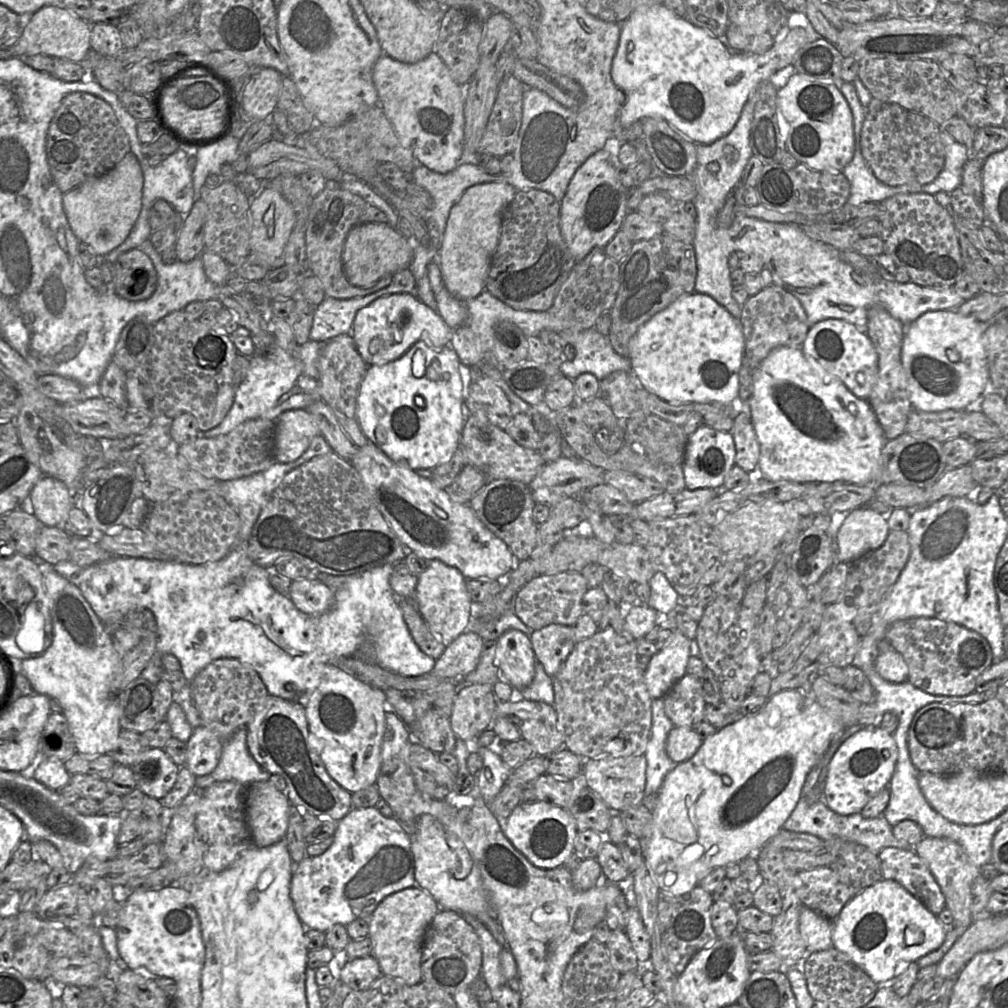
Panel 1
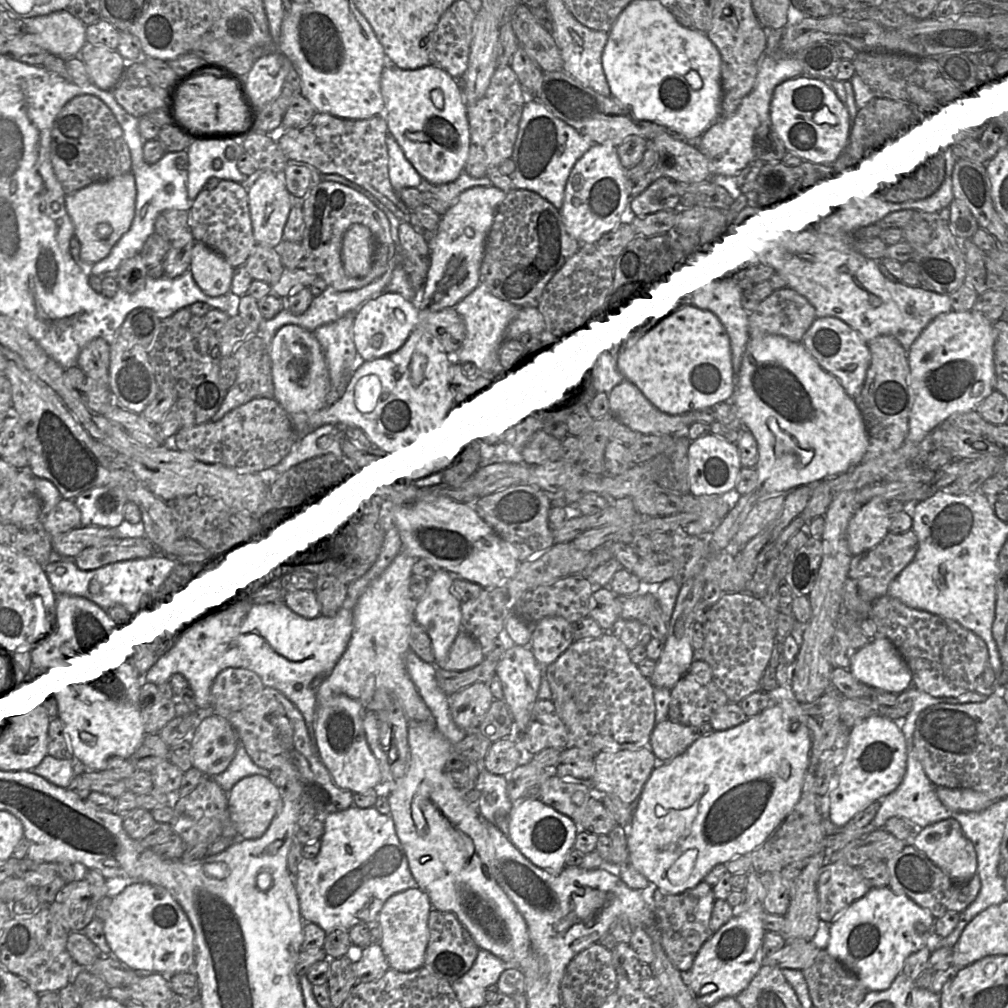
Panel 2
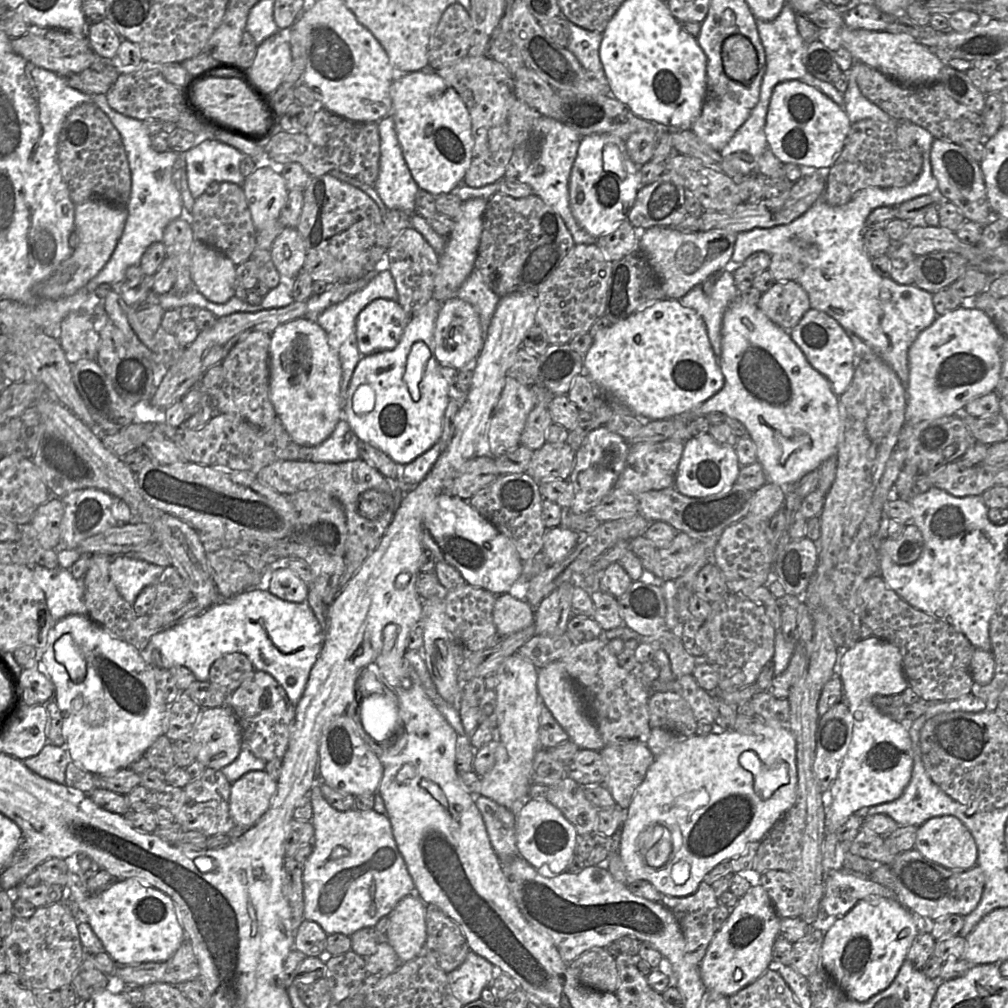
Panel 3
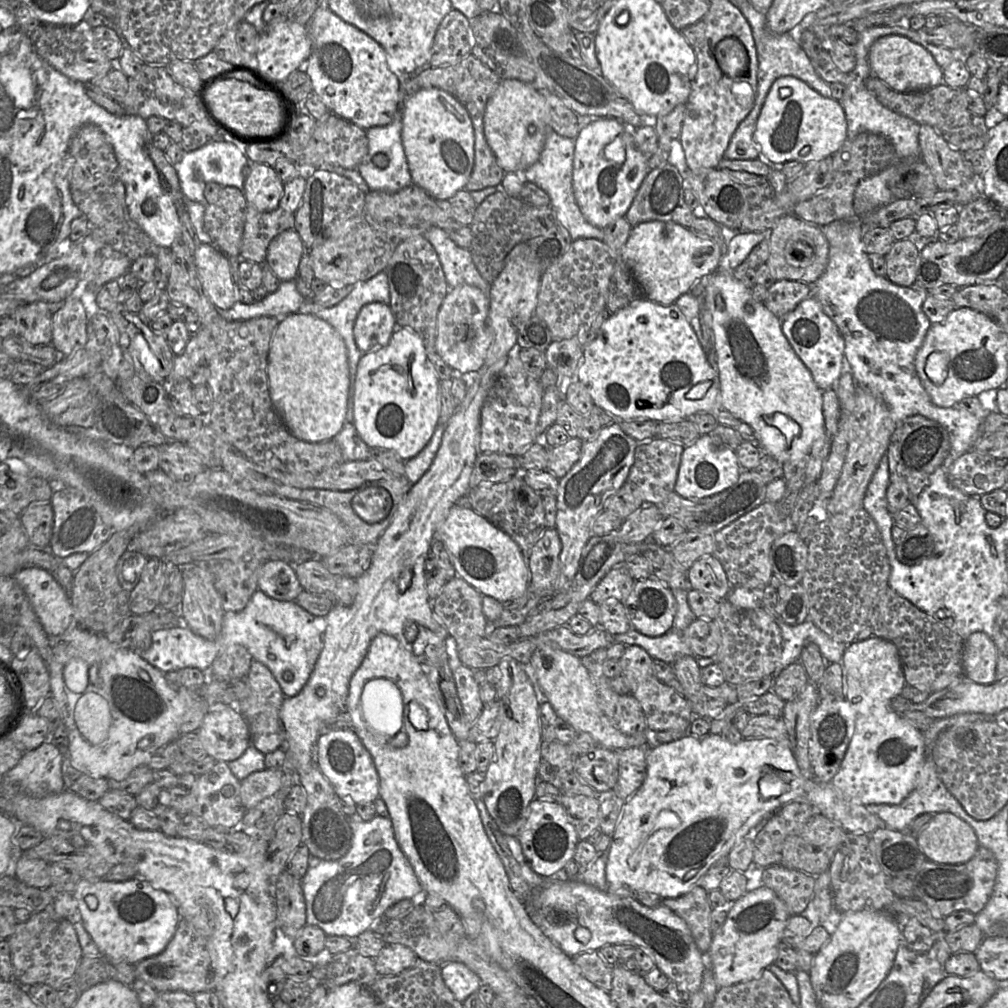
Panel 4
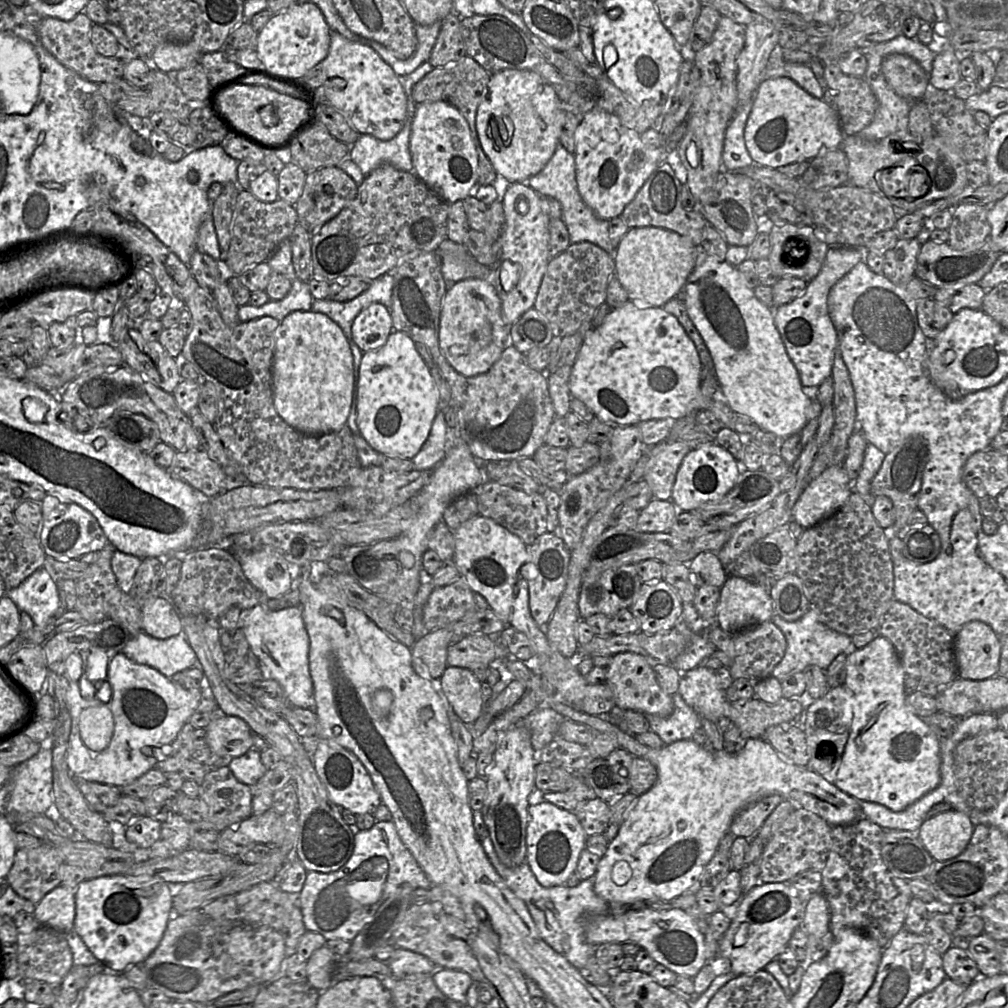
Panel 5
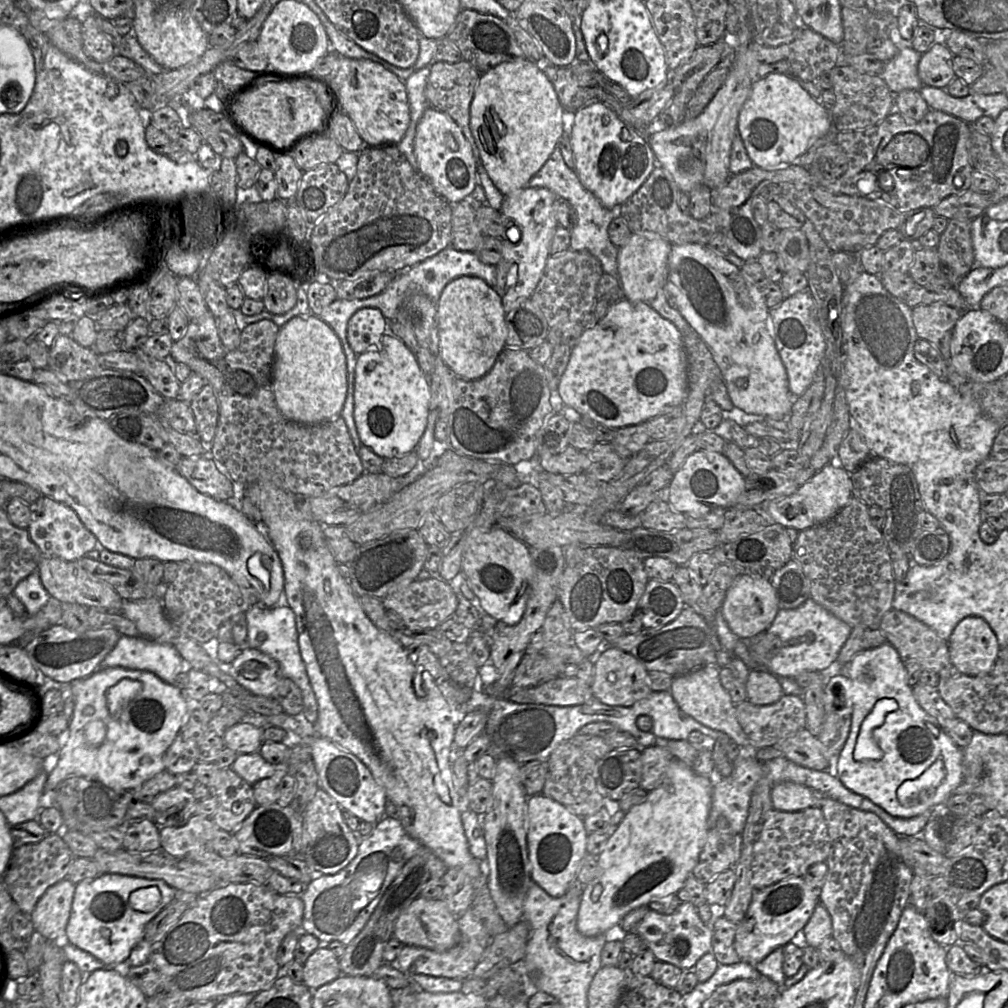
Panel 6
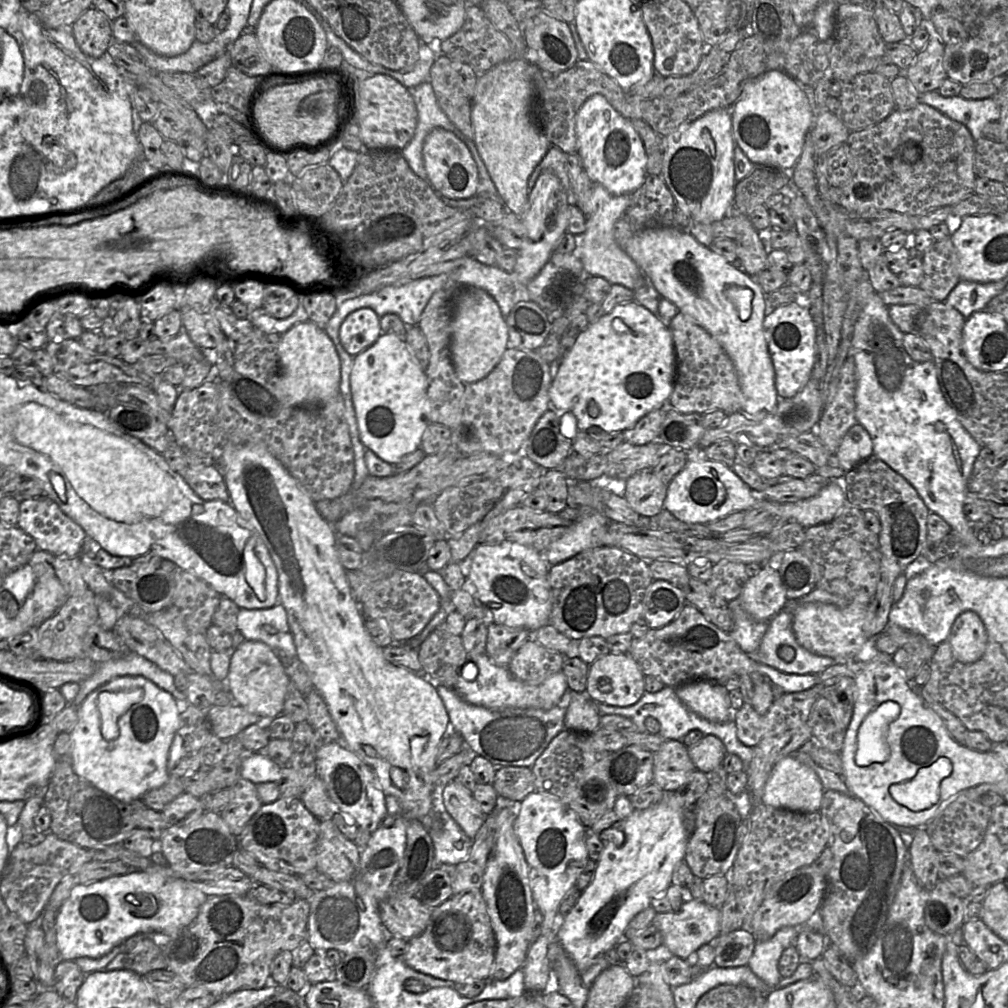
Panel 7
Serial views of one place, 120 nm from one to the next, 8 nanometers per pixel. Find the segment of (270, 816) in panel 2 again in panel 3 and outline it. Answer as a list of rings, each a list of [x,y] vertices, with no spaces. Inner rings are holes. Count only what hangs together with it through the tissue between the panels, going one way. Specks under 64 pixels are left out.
[[[249,771],[231,784],[229,810],[237,826],[251,828],[269,809],[277,781],[265,771]]]

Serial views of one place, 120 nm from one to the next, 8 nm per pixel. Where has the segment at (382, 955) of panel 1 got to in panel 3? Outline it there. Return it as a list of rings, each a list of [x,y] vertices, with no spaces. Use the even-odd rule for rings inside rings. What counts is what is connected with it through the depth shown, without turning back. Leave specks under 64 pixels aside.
[[[413,893],[400,900],[387,916],[388,943],[402,963],[423,954],[426,943],[426,904]]]

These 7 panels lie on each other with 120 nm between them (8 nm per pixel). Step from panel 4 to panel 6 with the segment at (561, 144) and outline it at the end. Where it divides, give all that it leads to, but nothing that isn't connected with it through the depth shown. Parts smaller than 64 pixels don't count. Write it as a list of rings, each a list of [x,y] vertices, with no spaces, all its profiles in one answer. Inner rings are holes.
[[[558,145],[541,169],[525,185],[525,188],[534,187],[544,187],[551,190],[557,197],[566,199],[574,208],[576,223],[570,230],[570,249],[590,252],[600,261],[604,273],[618,277],[619,248],[611,242],[608,236],[608,226],[615,218],[617,209],[606,208],[593,193],[582,185],[576,172],[564,162]]]

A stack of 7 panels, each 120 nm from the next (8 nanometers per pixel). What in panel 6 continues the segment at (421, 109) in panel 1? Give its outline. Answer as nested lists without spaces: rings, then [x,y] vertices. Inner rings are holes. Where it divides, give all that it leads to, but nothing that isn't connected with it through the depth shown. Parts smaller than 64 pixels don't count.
[[[427,107],[416,128],[414,154],[419,173],[433,186],[435,192],[450,204],[469,199],[475,189],[477,162],[461,128],[446,113]]]

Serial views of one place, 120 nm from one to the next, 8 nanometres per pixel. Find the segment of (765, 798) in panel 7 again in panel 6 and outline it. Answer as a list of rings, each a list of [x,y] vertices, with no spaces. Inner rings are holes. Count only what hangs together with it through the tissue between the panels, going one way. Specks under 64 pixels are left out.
[[[780,782],[771,789],[773,808],[779,811],[795,812],[818,807],[818,792],[794,782]]]

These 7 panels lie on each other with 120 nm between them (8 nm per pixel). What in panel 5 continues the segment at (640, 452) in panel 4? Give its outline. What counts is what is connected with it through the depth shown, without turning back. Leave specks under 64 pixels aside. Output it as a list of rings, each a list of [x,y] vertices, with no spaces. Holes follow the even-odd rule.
[[[662,441],[650,447],[650,459],[646,465],[643,479],[650,486],[653,499],[670,500],[678,469],[684,457],[691,449],[683,441]]]

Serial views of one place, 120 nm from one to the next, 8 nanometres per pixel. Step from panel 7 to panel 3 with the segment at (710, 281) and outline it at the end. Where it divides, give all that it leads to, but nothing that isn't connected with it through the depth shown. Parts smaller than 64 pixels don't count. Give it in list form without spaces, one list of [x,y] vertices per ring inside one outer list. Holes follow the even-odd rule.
[[[738,295],[723,316],[721,349],[720,368],[724,385],[699,407],[704,413],[717,411],[737,418],[748,428],[767,482],[793,487],[802,476],[819,468],[828,457],[837,456],[842,435],[838,396],[832,392],[828,380],[812,367],[788,332],[773,323],[757,305],[747,303]]]

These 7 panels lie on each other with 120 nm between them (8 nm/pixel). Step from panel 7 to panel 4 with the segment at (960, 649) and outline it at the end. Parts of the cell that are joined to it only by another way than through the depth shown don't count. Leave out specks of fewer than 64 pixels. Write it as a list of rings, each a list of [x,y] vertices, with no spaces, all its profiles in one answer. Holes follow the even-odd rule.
[[[974,632],[964,641],[963,667],[965,678],[975,683],[996,681],[997,648],[984,632]]]

